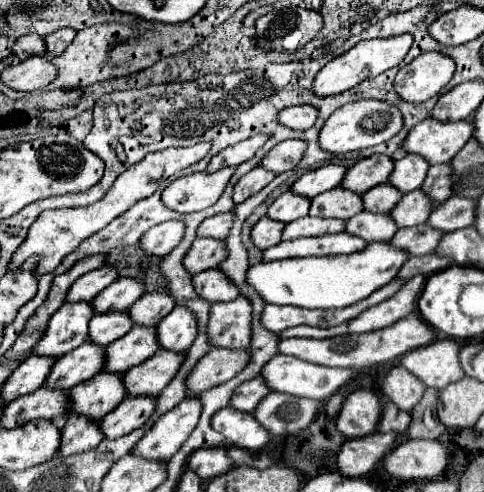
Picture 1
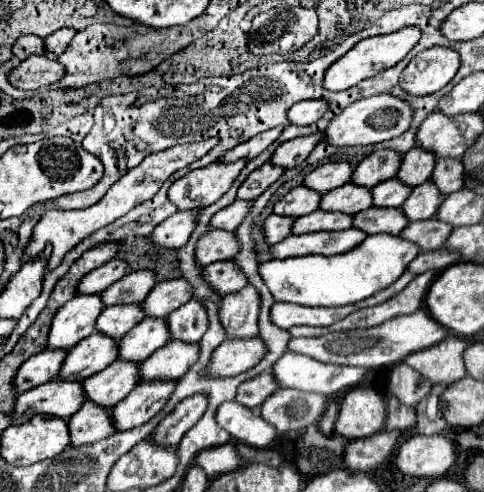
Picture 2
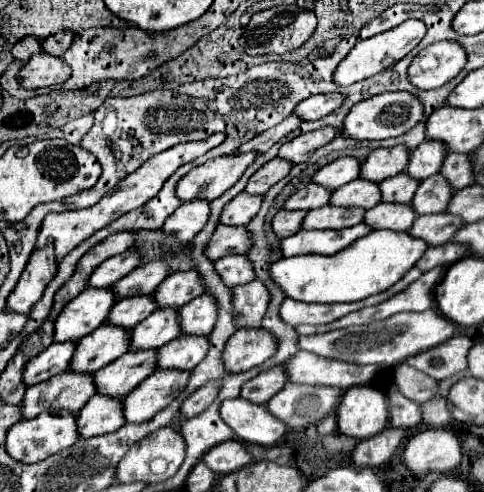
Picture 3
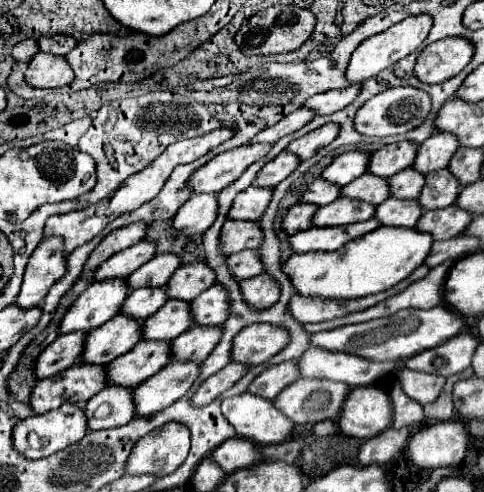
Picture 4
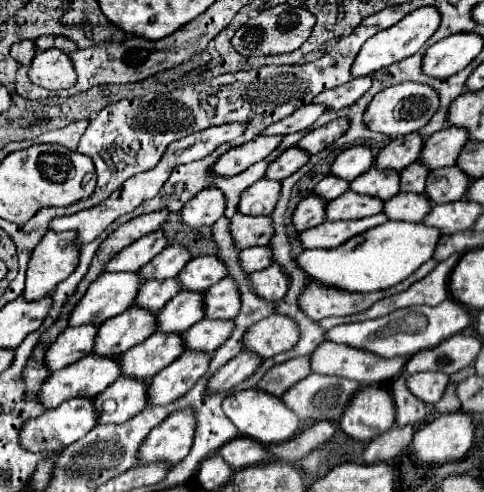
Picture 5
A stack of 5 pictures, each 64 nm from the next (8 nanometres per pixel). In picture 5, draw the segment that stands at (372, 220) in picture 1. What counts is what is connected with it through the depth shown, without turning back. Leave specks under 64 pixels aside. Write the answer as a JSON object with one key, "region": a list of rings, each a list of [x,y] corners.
{"region":[[[396,194],[392,200],[384,202],[384,214],[388,220],[396,222],[422,222],[422,218],[428,214],[432,204],[428,202],[426,194]]]}

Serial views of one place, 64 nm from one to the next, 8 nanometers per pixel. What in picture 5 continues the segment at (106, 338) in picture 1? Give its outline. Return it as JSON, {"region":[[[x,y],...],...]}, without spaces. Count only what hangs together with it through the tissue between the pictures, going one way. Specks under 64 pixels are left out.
{"region":[[[170,278],[164,282],[156,282],[156,280],[144,282],[140,286],[140,292],[136,294],[136,304],[132,304],[132,306],[134,308],[140,306],[142,310],[148,310],[148,312],[158,312],[178,292],[180,292],[180,286],[178,286],[176,278]]]}

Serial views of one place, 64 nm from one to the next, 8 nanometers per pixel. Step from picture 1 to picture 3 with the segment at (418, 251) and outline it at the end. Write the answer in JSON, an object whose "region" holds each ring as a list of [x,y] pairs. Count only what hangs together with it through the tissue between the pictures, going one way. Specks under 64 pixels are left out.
{"region":[[[428,214],[428,216],[418,216],[408,230],[410,236],[416,236],[420,240],[426,240],[428,246],[438,246],[446,244],[452,240],[454,232],[462,226],[462,220],[450,214]]]}

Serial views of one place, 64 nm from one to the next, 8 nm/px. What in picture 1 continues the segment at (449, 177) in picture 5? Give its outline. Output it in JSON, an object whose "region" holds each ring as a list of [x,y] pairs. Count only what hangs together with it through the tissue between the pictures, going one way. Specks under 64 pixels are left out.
{"region":[[[422,190],[408,192],[400,198],[396,208],[392,208],[390,216],[396,222],[396,226],[414,226],[414,224],[424,224],[432,212],[430,200],[422,194]]]}

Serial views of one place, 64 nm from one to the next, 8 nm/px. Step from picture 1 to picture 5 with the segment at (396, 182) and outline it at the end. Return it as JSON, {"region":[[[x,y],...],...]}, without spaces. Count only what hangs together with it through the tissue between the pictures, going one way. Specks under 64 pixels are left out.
{"region":[[[446,126],[440,132],[432,134],[424,142],[424,148],[422,148],[422,154],[420,154],[418,162],[428,166],[430,170],[444,168],[444,166],[454,166],[456,156],[460,154],[466,140],[468,140],[468,134],[462,128]]]}

